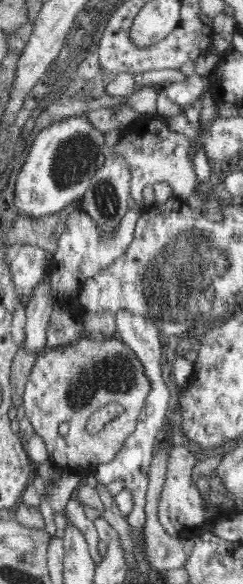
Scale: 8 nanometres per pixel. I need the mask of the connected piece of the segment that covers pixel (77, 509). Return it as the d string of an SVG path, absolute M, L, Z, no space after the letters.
M75 489L65 507L64 513L67 521L71 522L71 524L75 525L79 531L83 532L83 536L85 536L88 545L88 550L91 553L91 558L93 558L93 562L96 566L99 566L104 557L100 555L99 548L97 548L99 540L98 533L93 521L85 516L85 509L83 508L84 504L77 498L77 495L79 495L79 493L77 492L77 489Z

